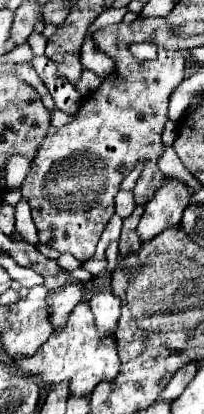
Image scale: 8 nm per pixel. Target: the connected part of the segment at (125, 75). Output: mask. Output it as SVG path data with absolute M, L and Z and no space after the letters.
M136 19L130 25L118 23L98 29L94 33L94 41L98 43L98 47L116 61L116 71L102 81L102 85L92 93L92 97L86 97L82 101L76 121L72 121L62 129L50 129L46 133L34 161L30 163L30 171L22 183L22 197L32 207L32 217L40 235L40 243L60 253L72 253L80 261L86 261L94 255L96 243L108 219L114 215L114 197L120 191L120 183L138 165L140 159L144 159L146 165L134 189L136 203L146 205L150 197L154 197L158 187L162 187L170 179L158 169L158 157L162 157L162 145L164 145L160 137L164 123L168 119L168 97L184 79L184 55L182 51L158 47L156 61L138 63L130 52L130 45L150 39L152 39L150 19Z

